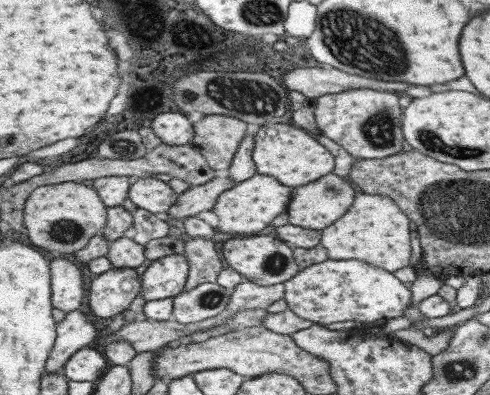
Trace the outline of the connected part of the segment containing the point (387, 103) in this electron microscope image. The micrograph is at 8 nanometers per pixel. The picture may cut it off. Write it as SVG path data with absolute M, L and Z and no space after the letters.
M368 88L326 94L314 100L313 116L320 134L340 145L354 159L386 158L400 152L404 144L398 97L396 93Z

